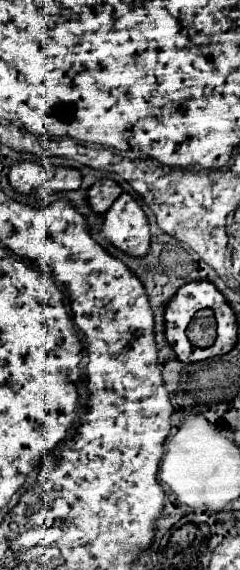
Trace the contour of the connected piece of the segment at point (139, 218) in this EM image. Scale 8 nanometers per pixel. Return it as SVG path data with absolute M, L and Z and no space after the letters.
M128 192L120 194L104 218L102 236L116 248L142 256L150 248L150 226L142 206Z

